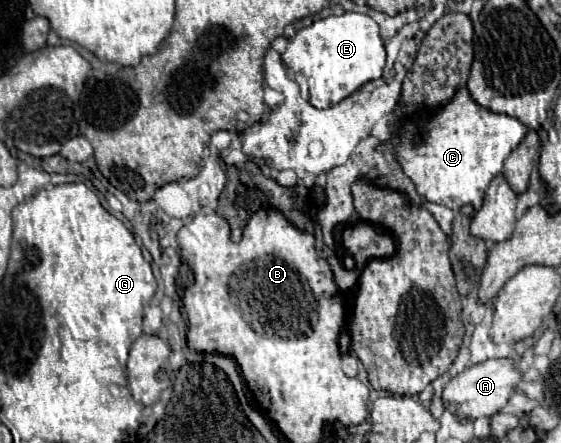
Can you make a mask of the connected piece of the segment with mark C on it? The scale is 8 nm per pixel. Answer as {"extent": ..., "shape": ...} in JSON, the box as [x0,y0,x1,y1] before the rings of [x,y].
{"extent":[389,88,527,210],"shape":[[[461,88],[435,112],[423,110],[389,122],[389,132],[397,162],[423,200],[443,204],[451,210],[459,210],[465,204],[479,210],[487,186],[501,172],[503,160],[523,140],[527,128],[517,118],[481,108],[469,96],[469,90]]]}

